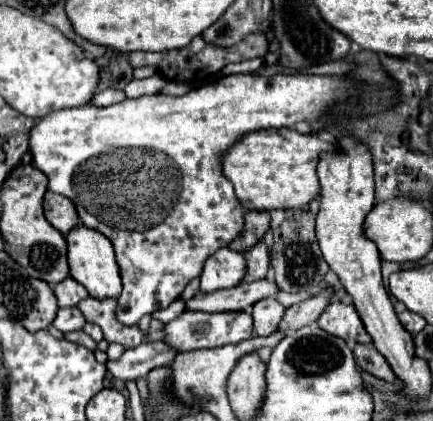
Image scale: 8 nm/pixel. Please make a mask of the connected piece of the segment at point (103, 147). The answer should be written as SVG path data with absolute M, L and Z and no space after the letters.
M230 74L224 78L218 78L216 82L204 84L200 88L190 90L184 96L164 96L164 94L152 94L152 96L140 96L140 98L126 98L118 104L112 106L92 106L92 104L84 104L78 108L68 108L68 110L58 110L52 114L46 114L44 118L40 118L34 128L28 134L28 146L30 146L30 154L32 154L32 164L44 172L48 176L48 190L62 194L66 198L70 198L76 206L76 212L82 220L84 226L94 228L98 232L102 232L114 246L116 250L116 260L120 266L120 274L122 274L122 294L118 298L118 308L116 308L116 318L120 324L124 326L136 326L138 320L144 314L152 314L160 308L168 308L184 290L184 286L200 276L200 270L204 266L204 258L208 258L208 254L214 254L220 246L228 246L230 238L236 238L242 230L244 224L244 208L240 206L232 184L226 182L224 174L222 174L222 154L224 150L228 150L228 146L232 146L238 138L242 138L246 132L254 132L254 130L262 130L262 128L284 128L284 126L292 126L296 122L308 122L312 124L326 108L334 106L338 100L344 100L346 94L352 94L356 88L354 82L346 82L338 76L306 76L306 74L294 74L294 76L284 76L284 74L276 74L270 78L264 76L252 76L252 74Z

